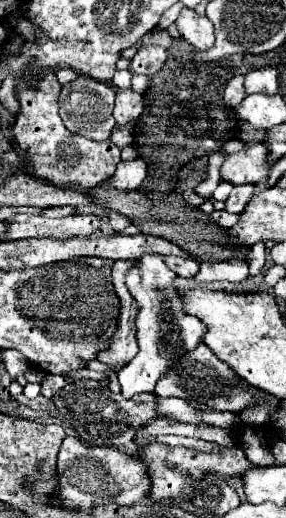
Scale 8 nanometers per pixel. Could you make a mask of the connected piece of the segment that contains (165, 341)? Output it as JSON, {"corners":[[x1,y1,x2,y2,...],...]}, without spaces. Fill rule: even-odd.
{"corners":[[144,255,136,261,136,267,128,271,126,285,130,289,130,295,140,303,140,313,136,317,138,327,138,345,140,351,136,357,118,371,118,381,122,387,122,397,132,399,136,393,154,391,154,383,160,379,162,373,166,373,166,367,186,351,192,351,202,341,202,335,206,331,206,325,200,323,200,319,182,315,182,303,178,299,176,289,176,275,164,265,162,255]]}

